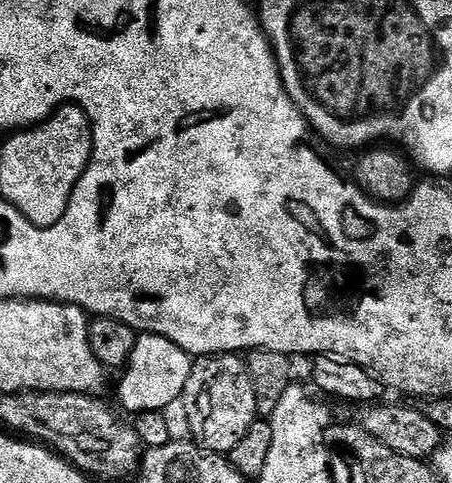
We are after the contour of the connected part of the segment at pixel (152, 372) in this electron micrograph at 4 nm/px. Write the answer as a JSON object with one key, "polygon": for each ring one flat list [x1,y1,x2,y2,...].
{"polygon":[[142,334,129,362,120,372,121,384,117,387,117,395,130,413,164,412,165,407,171,405,173,399,184,396,187,377,191,377,193,365,194,360,191,356,179,349,179,345,167,341,167,337]]}

